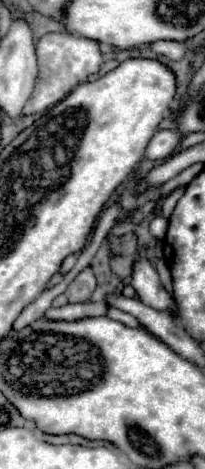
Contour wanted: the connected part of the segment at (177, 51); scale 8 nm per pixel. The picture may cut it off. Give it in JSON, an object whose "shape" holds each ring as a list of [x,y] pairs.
{"shape":[[[154,41],[150,47],[152,47],[152,51],[156,55],[164,55],[168,59],[182,59],[186,43],[178,43],[178,41]]]}

